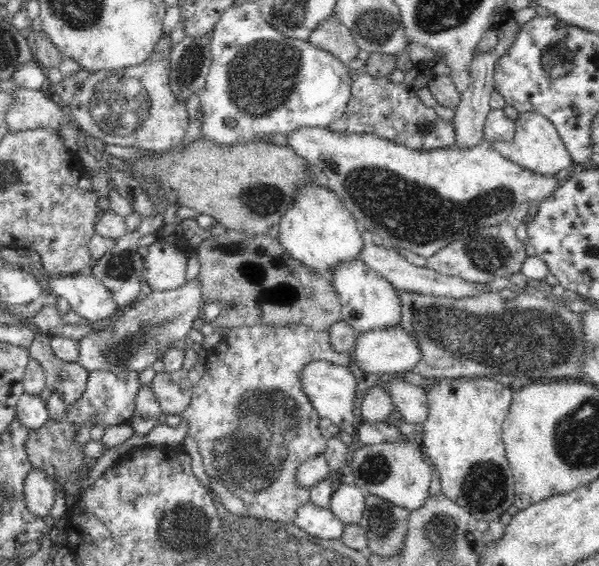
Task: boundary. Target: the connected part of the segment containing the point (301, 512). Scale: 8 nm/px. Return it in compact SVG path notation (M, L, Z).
M311 501L297 510L294 523L313 536L327 539L341 539L346 525L329 506L317 506Z

